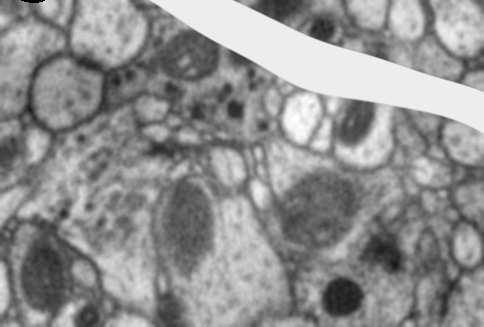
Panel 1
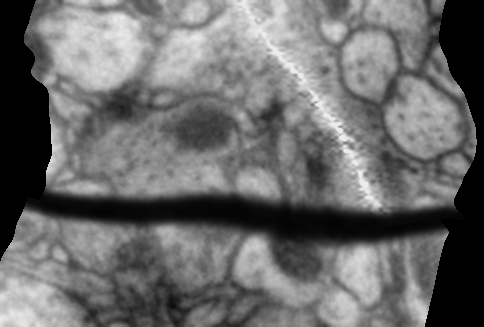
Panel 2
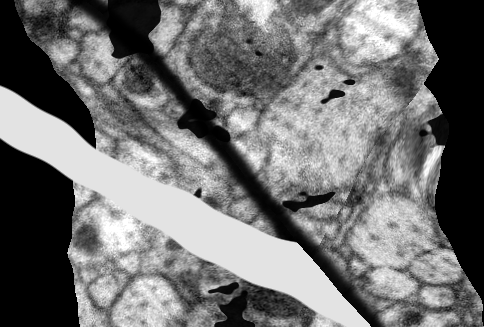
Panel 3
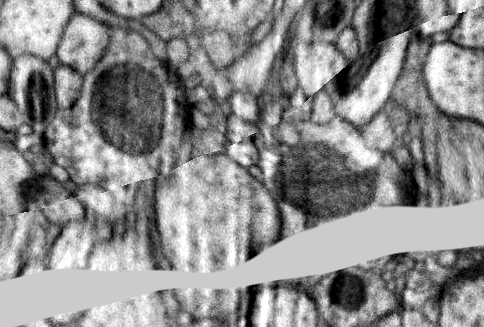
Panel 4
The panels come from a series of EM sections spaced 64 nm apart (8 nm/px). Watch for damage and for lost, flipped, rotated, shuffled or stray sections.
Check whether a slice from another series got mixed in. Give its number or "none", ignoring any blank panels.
none

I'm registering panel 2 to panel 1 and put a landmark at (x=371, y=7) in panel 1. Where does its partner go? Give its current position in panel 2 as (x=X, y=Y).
(x=354, y=273)

